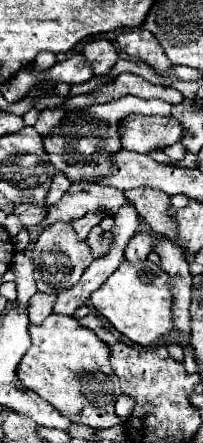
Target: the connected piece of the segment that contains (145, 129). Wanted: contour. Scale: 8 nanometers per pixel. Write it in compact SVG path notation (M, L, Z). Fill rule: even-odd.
M131 114L121 120L119 136L125 150L149 154L153 148L169 146L183 136L183 128L173 116L137 116Z

